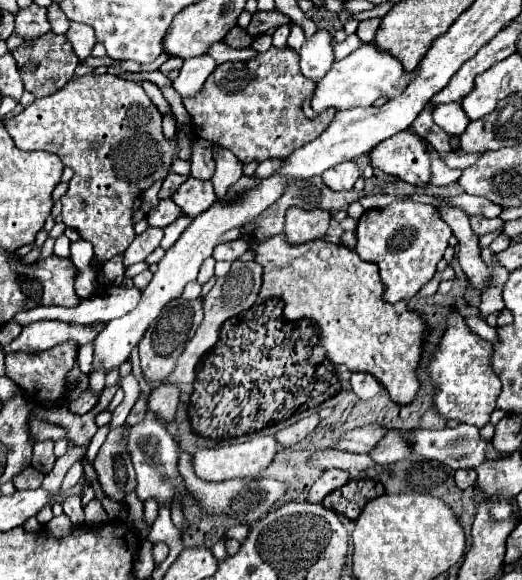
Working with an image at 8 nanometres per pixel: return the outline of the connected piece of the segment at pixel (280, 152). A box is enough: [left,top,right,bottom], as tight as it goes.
[184,48,336,162]

